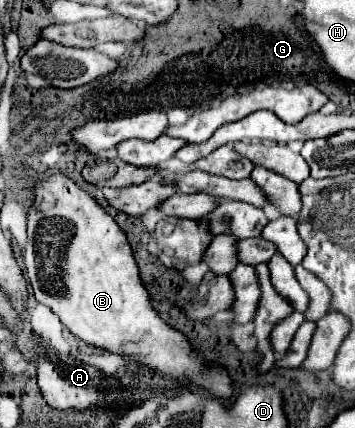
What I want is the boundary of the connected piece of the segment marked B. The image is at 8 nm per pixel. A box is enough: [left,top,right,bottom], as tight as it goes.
[24,173,230,397]

